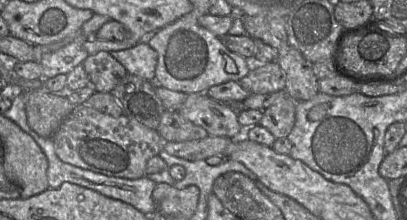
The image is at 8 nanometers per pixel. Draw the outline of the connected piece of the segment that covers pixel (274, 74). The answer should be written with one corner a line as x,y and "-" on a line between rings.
273,61
266,64
253,64
249,73
238,83
252,94
285,92
286,76
277,61

